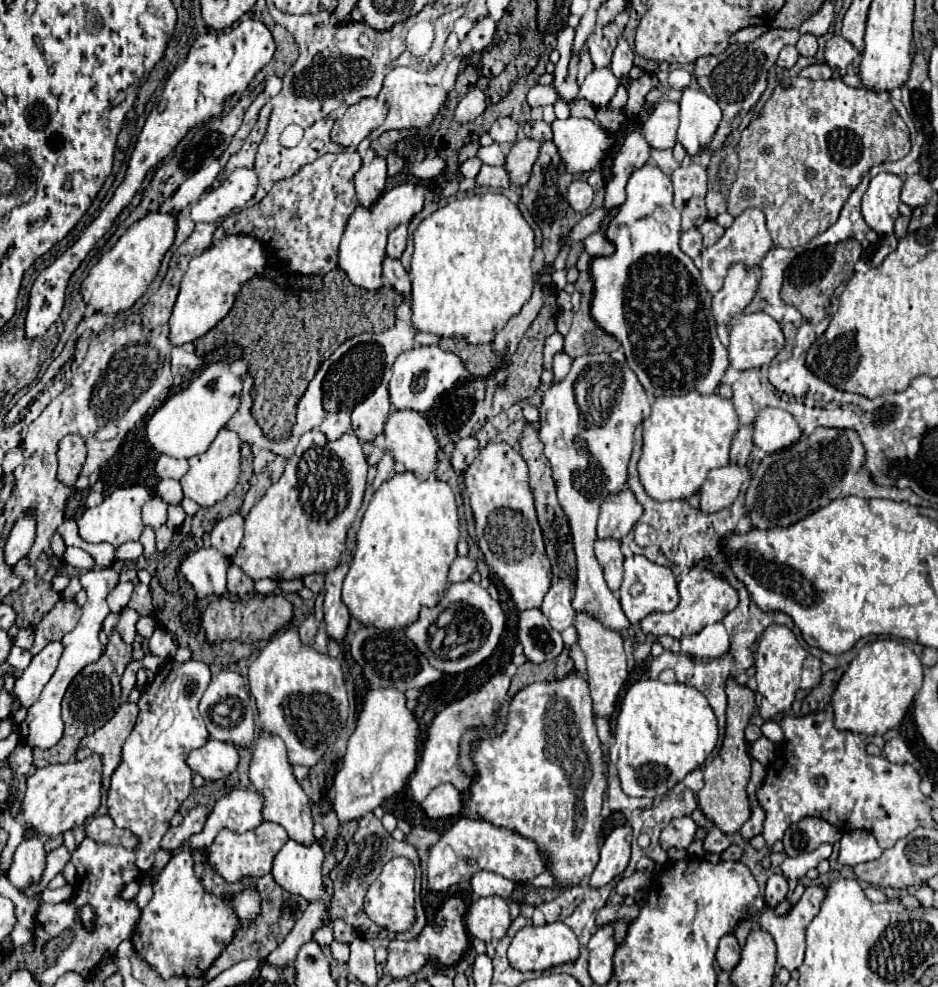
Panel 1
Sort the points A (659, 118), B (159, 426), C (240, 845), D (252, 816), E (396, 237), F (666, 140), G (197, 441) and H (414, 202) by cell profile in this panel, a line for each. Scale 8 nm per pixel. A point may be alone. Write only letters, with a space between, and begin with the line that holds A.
A F
B G
C
D
E
H

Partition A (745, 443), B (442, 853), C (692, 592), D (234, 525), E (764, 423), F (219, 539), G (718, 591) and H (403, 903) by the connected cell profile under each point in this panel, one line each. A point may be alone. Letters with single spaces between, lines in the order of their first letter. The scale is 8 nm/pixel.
A
B
C G
D F
E
H

